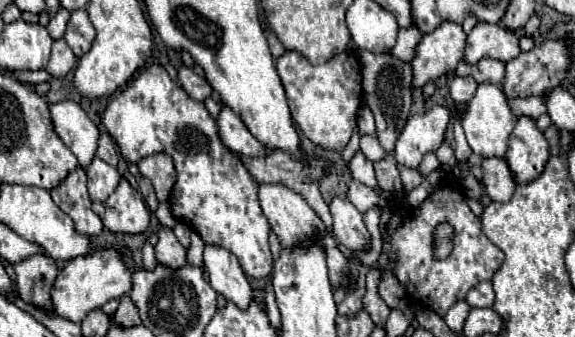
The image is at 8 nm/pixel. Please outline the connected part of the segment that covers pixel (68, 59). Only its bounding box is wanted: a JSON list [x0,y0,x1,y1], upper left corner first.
[46,39,76,77]

